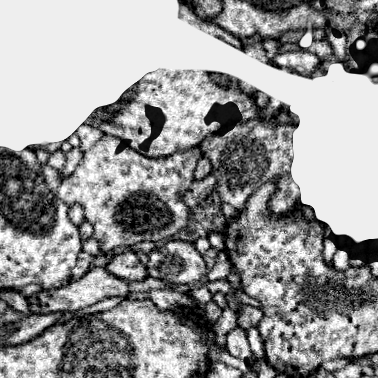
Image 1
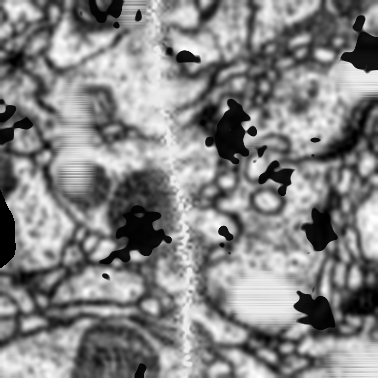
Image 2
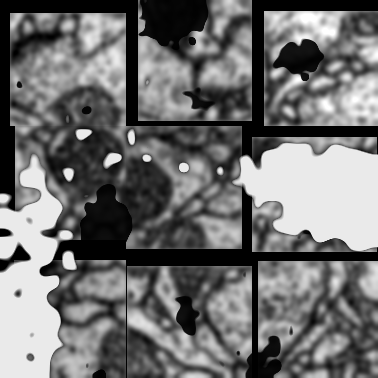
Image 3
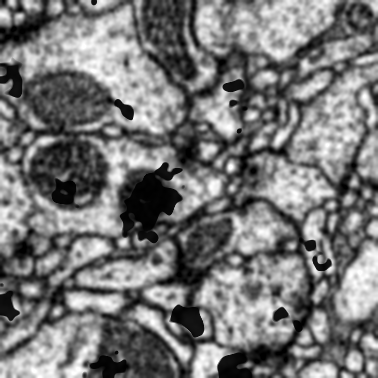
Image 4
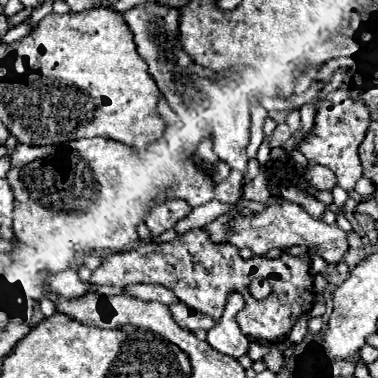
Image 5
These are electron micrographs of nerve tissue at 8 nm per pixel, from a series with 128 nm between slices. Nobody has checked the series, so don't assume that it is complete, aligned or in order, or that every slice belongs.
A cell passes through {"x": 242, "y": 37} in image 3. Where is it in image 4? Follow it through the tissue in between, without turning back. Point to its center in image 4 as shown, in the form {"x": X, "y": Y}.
{"x": 222, "y": 110}

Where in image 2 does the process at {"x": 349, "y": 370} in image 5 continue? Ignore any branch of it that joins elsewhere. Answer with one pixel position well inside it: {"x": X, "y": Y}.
{"x": 291, "y": 365}

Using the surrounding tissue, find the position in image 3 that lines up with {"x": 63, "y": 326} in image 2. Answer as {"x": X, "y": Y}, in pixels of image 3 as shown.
{"x": 75, "y": 324}

